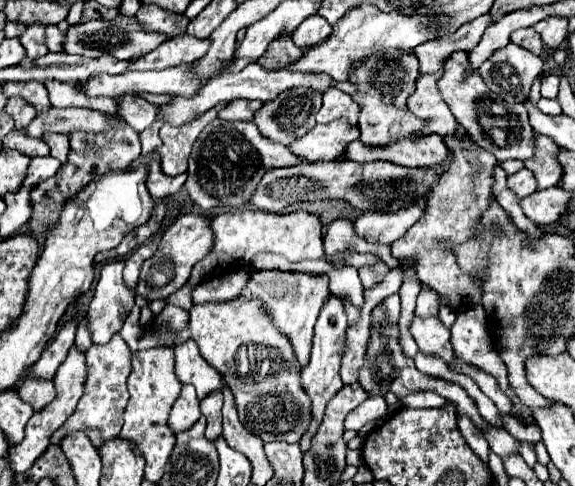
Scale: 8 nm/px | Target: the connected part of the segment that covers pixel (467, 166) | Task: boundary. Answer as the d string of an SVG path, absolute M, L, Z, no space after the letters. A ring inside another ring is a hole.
M447 136L445 142L449 144L449 148L453 148L453 160L447 172L439 176L425 214L413 224L413 228L409 228L409 232L405 232L405 236L391 244L391 254L397 258L399 264L411 262L419 280L431 286L437 294L447 296L449 304L455 310L467 310L471 308L471 304L481 304L483 288L477 278L461 272L453 248L469 242L475 234L481 234L481 214L495 202L491 188L495 182L493 170L497 166L497 160L493 154L473 144L471 138L457 140L455 136Z

